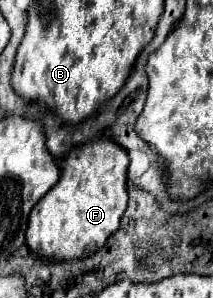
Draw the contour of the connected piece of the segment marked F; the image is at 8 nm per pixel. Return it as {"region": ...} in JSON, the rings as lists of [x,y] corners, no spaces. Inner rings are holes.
{"region":[[[91,139],[71,149],[61,165],[61,177],[47,195],[33,207],[27,227],[27,245],[39,257],[49,259],[83,259],[93,255],[119,229],[119,219],[127,207],[127,151],[113,139]]]}

